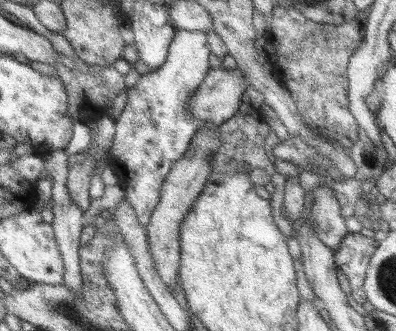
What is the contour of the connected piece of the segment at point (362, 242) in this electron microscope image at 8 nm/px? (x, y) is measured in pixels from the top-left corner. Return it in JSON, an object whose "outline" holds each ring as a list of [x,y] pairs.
{"outline":[[[359,232],[348,233],[341,238],[339,247],[334,251],[338,267],[349,282],[349,297],[358,304],[365,303],[362,283],[370,255],[376,251],[377,244],[373,238],[364,237]]]}

